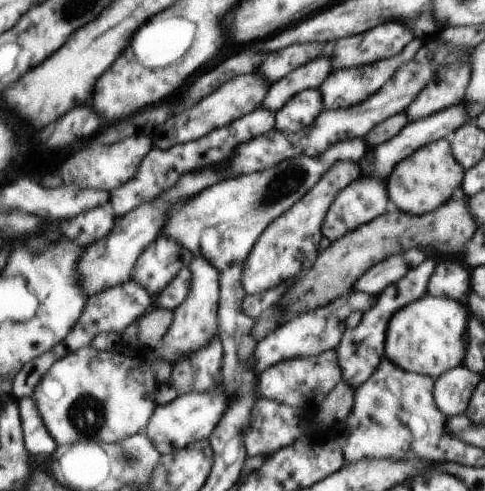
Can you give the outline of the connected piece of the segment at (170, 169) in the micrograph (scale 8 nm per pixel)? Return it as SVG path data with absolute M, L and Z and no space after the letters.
M260 107L243 115L238 120L231 121L230 124L222 128L216 128L214 131L208 132L206 136L199 137L198 140L178 144L167 150L152 147L151 151L143 157L143 161L136 169L135 175L125 184L109 193L107 208L114 217L123 216L136 206L146 203L146 201L152 201L163 191L172 187L182 173L194 171L194 169L200 169L200 167L218 166L221 162L231 157L238 144L246 143L249 139L265 134L274 129L274 127L275 119L273 113Z

